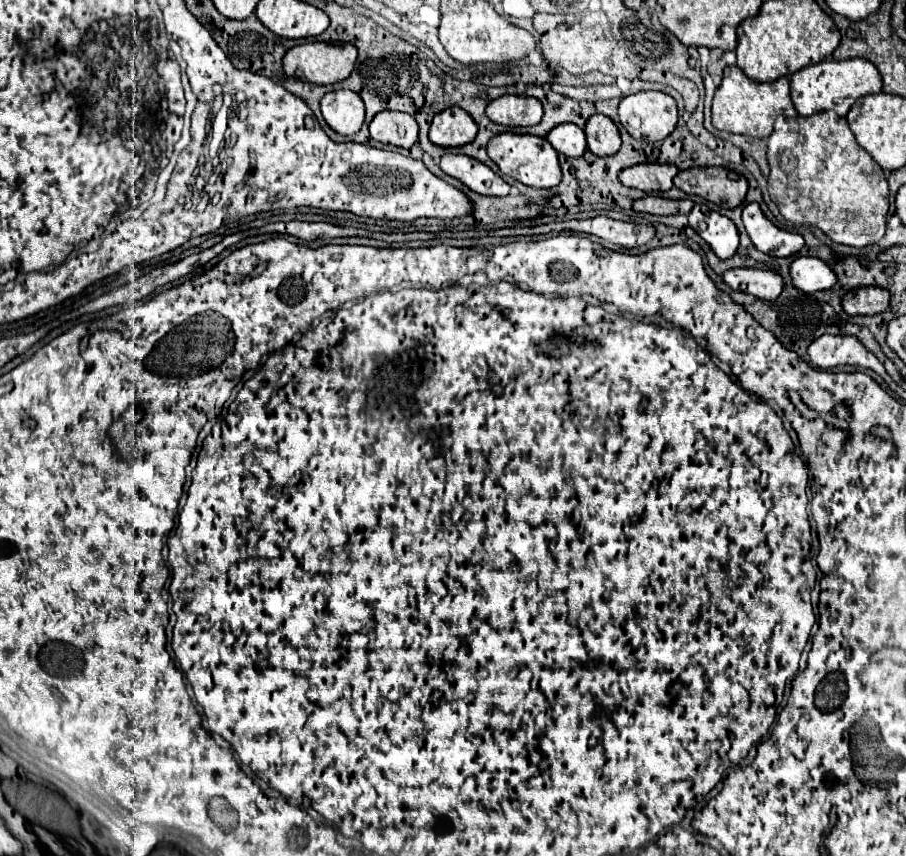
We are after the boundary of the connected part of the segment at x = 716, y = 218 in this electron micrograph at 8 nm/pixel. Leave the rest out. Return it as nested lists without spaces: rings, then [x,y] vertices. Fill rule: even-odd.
[[[695,205],[689,213],[689,225],[709,243],[719,259],[735,255],[735,249],[739,247],[739,233],[729,217],[709,211],[705,205]]]

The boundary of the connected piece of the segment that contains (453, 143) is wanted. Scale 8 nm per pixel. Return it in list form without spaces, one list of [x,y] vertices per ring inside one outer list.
[[[459,107],[443,109],[433,117],[429,139],[439,147],[461,147],[477,137],[477,123]]]

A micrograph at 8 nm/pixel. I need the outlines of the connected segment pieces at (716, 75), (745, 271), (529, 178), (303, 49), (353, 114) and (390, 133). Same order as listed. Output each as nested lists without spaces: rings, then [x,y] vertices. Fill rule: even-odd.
[[[711,49],[711,61],[709,61],[707,69],[709,69],[709,75],[713,77],[715,85],[719,85],[719,83],[721,83],[725,65],[727,65],[727,63],[723,61],[723,51],[721,51],[721,49]]]
[[[737,267],[725,271],[721,277],[731,289],[745,291],[759,299],[775,299],[783,291],[783,279],[775,271]]]
[[[501,133],[501,135],[491,137],[491,141],[487,145],[487,153],[505,175],[521,181],[523,185],[555,187],[555,185],[561,183],[561,167],[559,167],[557,151],[551,147],[551,143],[547,139],[541,139],[541,137],[535,137],[535,135]]]
[[[303,43],[285,53],[285,75],[315,85],[333,85],[353,71],[357,53],[353,45]]]
[[[337,89],[325,93],[321,99],[321,113],[327,125],[339,135],[357,133],[365,119],[363,99],[349,89]]]
[[[381,111],[369,123],[371,139],[409,149],[417,141],[419,127],[411,115],[399,111]]]

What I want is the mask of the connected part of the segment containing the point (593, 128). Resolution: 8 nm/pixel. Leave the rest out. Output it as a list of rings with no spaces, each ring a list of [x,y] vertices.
[[[593,115],[585,125],[587,145],[595,155],[615,155],[621,147],[617,125],[607,115]]]

